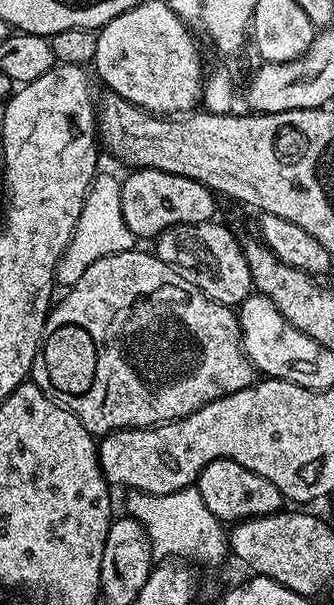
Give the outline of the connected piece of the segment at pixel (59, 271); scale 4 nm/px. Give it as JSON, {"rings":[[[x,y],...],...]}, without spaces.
{"rings":[[[105,171],[98,172],[93,178],[83,199],[83,211],[79,211],[79,221],[75,223],[75,231],[55,267],[55,281],[58,286],[77,285],[81,276],[87,272],[87,267],[91,267],[91,263],[99,263],[99,259],[107,255],[119,255],[123,251],[134,248],[133,232],[123,220],[121,182],[120,176],[112,177]]]}

